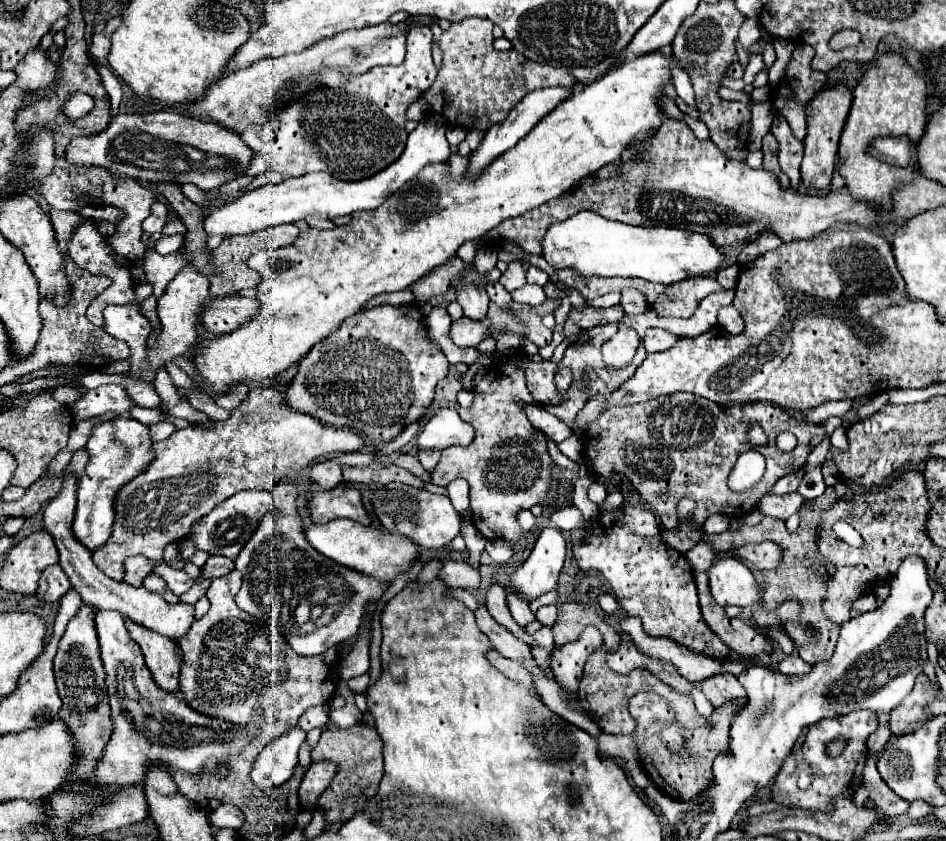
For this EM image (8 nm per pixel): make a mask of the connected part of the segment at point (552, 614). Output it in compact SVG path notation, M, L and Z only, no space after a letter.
M548 605L548 607L540 607L538 609L538 621L546 627L552 627L554 621L556 621L556 607L554 605Z

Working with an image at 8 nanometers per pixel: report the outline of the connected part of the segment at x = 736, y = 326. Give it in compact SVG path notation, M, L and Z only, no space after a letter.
M732 305L724 307L720 313L718 313L718 323L728 331L728 333L736 333L740 335L744 331L744 321L740 317L738 311L734 311Z

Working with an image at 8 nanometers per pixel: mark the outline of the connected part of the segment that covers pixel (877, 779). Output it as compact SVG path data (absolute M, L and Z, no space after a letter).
M868 755L862 785L868 789L868 799L872 803L872 809L884 817L902 815L910 805L908 801L898 799L898 795L894 795L894 791L890 791L890 787L886 787L886 783L882 783L882 777L876 769L876 757Z

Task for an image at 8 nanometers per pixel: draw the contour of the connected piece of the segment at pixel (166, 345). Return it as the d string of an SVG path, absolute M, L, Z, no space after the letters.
M184 267L166 287L164 295L158 299L158 317L162 321L162 335L158 339L158 349L150 351L148 357L150 357L150 371L162 367L164 361L176 357L176 355L182 355L186 351L190 351L196 341L198 341L198 325L200 325L200 317L202 317L202 311L206 307L206 299L208 299L208 287L210 287L210 281L196 273L194 269L190 267Z

